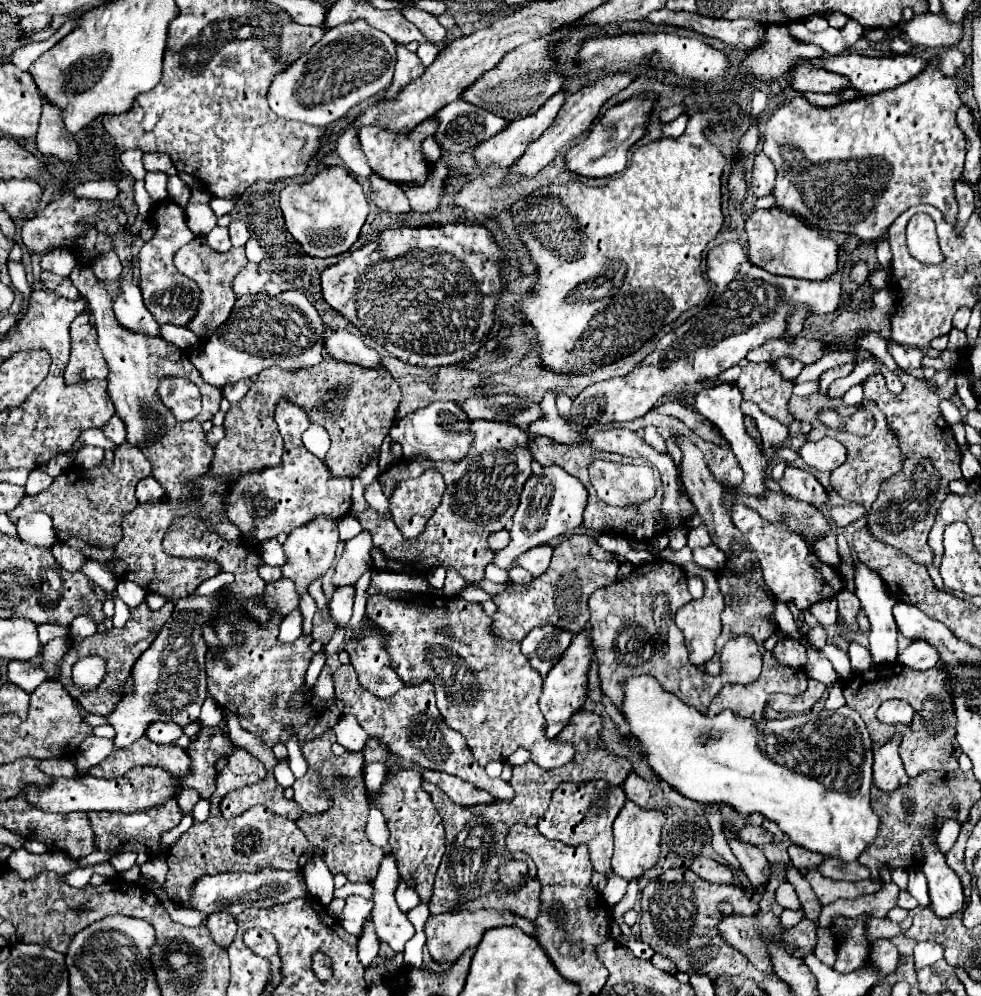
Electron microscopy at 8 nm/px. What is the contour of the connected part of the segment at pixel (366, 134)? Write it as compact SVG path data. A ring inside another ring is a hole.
M424 120L422 124L418 124L418 128L414 128L414 132L410 132L406 136L400 136L400 134L394 134L394 132L388 132L388 130L380 130L376 126L364 126L364 128L360 128L358 138L360 138L362 152L364 152L370 168L374 170L374 174L384 176L386 180L392 180L392 182L422 184L428 176L428 164L426 164L426 160L420 152L420 142L426 136L432 136L434 130L436 130L434 120Z

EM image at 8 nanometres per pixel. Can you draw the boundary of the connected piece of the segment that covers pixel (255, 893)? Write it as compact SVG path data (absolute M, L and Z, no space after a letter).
M264 868L260 872L232 872L232 874L216 874L216 876L202 876L190 888L188 908L202 912L206 916L214 912L228 912L232 916L248 910L248 908L268 908L276 904L290 902L294 898L308 896L308 888L300 872L284 872L274 868Z

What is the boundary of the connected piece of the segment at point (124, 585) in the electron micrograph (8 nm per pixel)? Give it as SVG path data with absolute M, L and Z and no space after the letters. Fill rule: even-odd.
M118 582L116 594L120 596L120 600L124 600L124 604L130 604L130 608L136 608L146 600L146 592L132 582Z

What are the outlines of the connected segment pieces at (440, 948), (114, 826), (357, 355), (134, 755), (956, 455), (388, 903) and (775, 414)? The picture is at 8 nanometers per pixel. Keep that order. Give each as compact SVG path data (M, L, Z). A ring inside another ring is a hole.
M476 910L476 912L448 912L448 914L442 914L444 916L444 930L442 930L442 922L426 922L424 926L424 932L426 934L432 934L432 938L428 938L426 946L432 954L432 958L436 962L456 962L458 956L464 954L464 950L468 948L476 948L478 942L480 942L480 936L484 934L484 930L490 930L490 928L496 928L496 926L518 926L522 928L528 936L536 936L536 926L532 920L528 918L522 918L522 916L516 916L514 912L500 912L500 910Z
M172 796L162 806L138 810L132 814L126 812L88 812L90 826L94 830L94 846L100 852L146 852L150 858L162 856L168 850L160 846L160 838L164 832L172 830L182 820L182 810L178 806L178 800Z
M346 330L332 332L330 338L326 336L326 352L342 362L348 364L360 364L364 368L380 368L382 366L382 356L366 346L358 336L348 334Z
M146 736L128 748L116 748L106 760L88 770L96 778L120 778L136 766L160 766L172 774L172 780L184 780L190 770L190 756L174 744L154 744Z
M954 370L936 371L930 382L912 378L906 384L906 390L898 396L886 388L886 380L880 372L870 374L862 382L864 398L872 400L884 412L886 422L896 434L900 452L904 456L902 470L890 480L884 480L878 498L868 510L868 530L876 540L902 550L916 564L922 566L928 566L932 562L928 532L934 524L934 516L940 504L950 494L948 484L952 480L962 480L960 472L962 454L954 440L950 424L944 422L938 408L940 400L950 398L954 392L956 386L954 374L956 374ZM932 387L936 387L935 391L931 389Z
M384 854L380 870L374 886L374 908L372 908L372 922L380 940L388 942L394 952L402 952L404 944L414 936L414 926L406 918L406 914L396 906L394 892L398 888L400 874L396 866L394 854Z
M748 362L742 368L740 378L736 380L736 386L740 388L744 400L750 400L760 406L764 414L778 420L784 426L792 424L792 414L786 408L786 402L792 394L792 382L782 380L774 364L760 362L752 364Z

